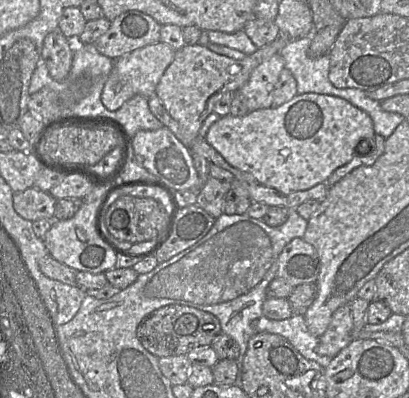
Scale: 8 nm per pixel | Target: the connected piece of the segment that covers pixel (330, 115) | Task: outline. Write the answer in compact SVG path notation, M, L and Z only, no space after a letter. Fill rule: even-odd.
M304 93L278 107L250 111L242 117L221 117L209 128L205 139L231 166L250 173L263 186L290 194L326 183L337 168L352 160L360 140L374 135L373 121L364 110L340 97Z

